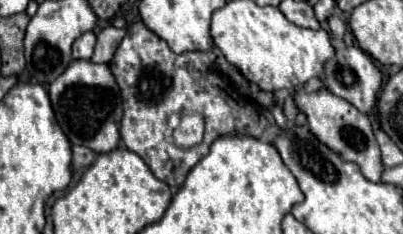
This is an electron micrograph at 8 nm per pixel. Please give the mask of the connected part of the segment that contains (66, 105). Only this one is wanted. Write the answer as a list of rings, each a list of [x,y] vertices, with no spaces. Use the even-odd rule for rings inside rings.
[[[73,61],[65,73],[49,85],[51,105],[63,133],[73,145],[85,145],[93,153],[111,153],[119,145],[119,123],[123,117],[121,91],[107,65]]]

